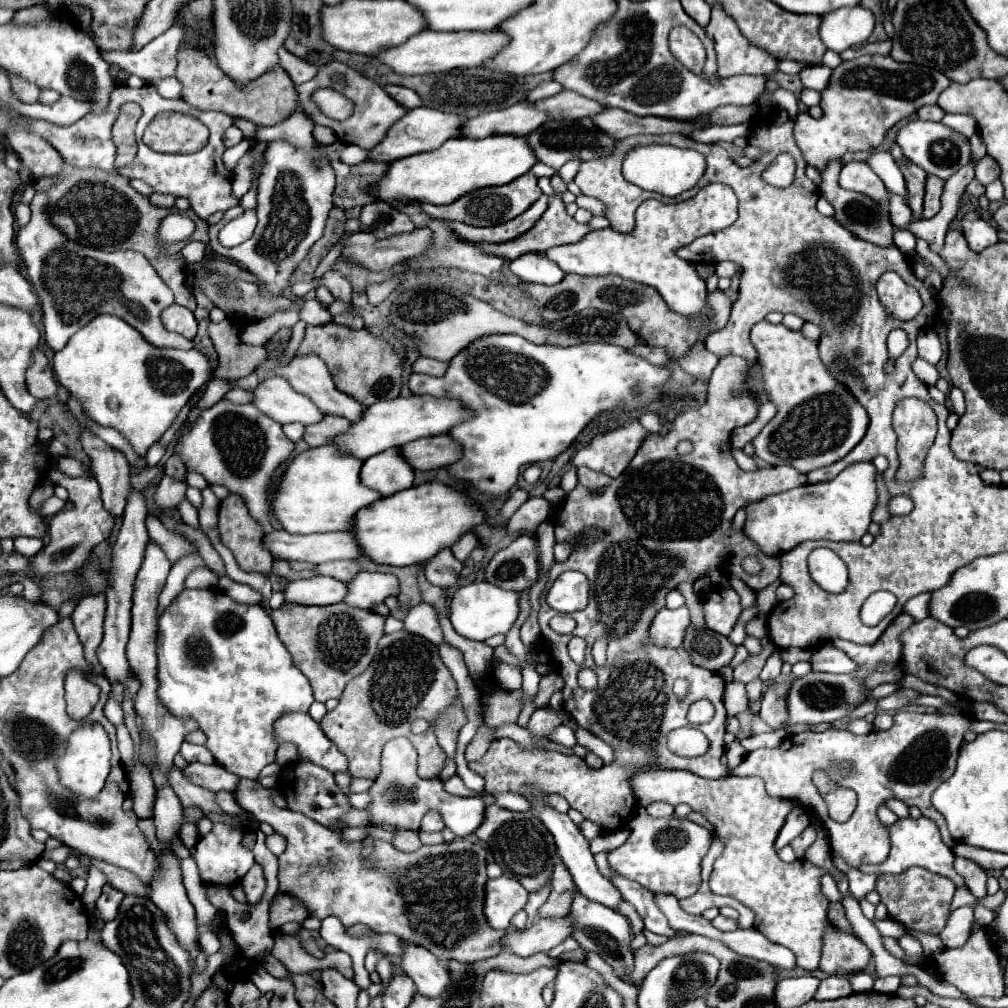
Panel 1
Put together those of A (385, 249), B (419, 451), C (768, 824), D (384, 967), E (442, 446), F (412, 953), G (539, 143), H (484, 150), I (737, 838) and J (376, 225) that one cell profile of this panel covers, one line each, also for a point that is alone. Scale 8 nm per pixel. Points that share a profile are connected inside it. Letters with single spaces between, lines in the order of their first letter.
A
B E
C I
D
F
G
H
J

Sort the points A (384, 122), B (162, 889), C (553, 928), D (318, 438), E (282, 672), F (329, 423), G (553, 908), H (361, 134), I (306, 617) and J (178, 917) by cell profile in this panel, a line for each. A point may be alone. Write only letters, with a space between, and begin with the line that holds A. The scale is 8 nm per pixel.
A H
B J
C
D F
E
G
I

